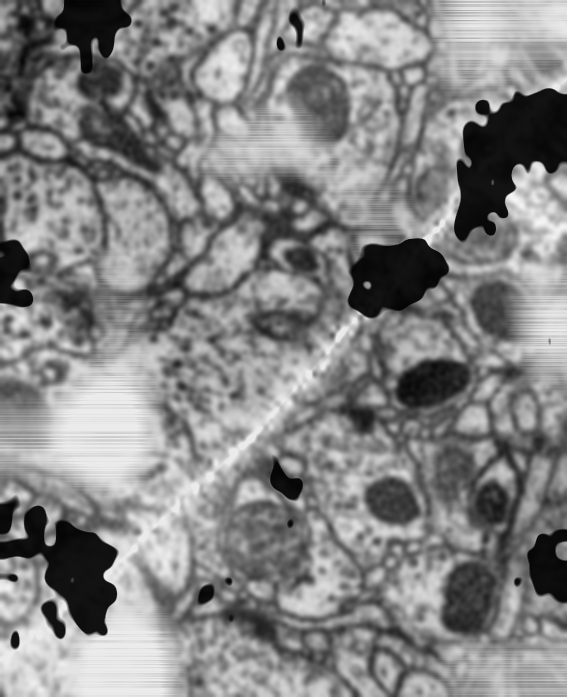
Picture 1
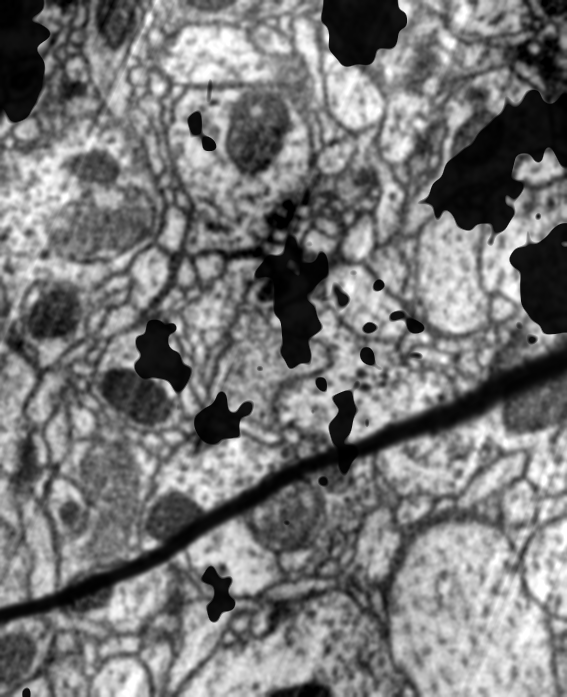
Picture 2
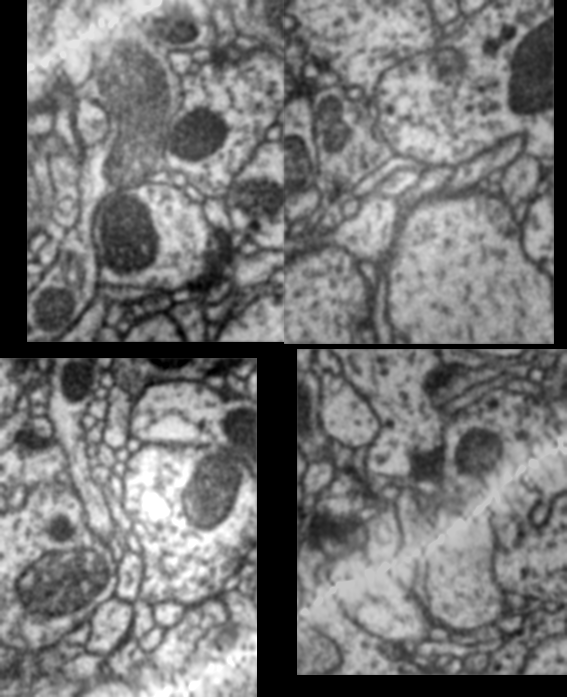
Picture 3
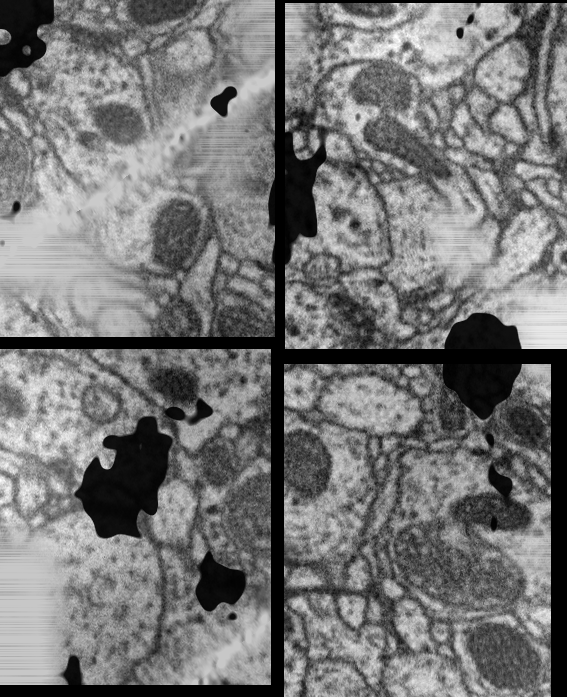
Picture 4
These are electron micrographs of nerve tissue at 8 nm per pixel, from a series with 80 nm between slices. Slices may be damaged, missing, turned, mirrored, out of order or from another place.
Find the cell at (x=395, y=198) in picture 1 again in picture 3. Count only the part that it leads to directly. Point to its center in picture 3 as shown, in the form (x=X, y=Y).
(x=131, y=567)

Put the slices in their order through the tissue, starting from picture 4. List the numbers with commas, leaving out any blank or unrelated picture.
4, 1, 2, 3

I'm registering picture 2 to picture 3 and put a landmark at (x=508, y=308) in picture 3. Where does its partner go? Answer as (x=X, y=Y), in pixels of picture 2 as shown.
(x=506, y=651)

